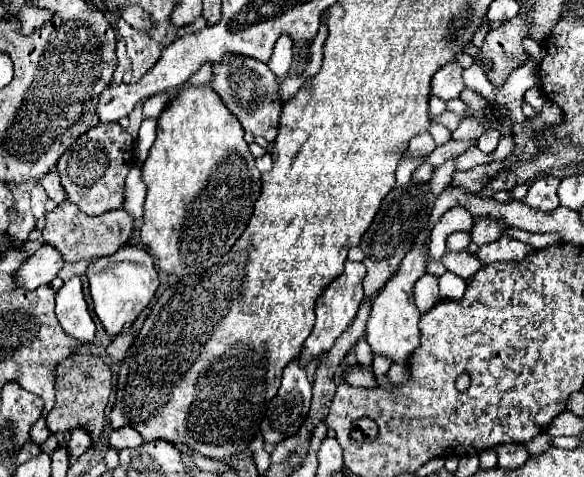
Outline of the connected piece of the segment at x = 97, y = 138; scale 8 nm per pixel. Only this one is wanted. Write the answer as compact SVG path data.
M110 122L90 128L74 144L70 144L58 160L58 174L68 200L76 204L84 214L100 216L108 210L122 208L124 180L134 164L134 138L118 122Z

